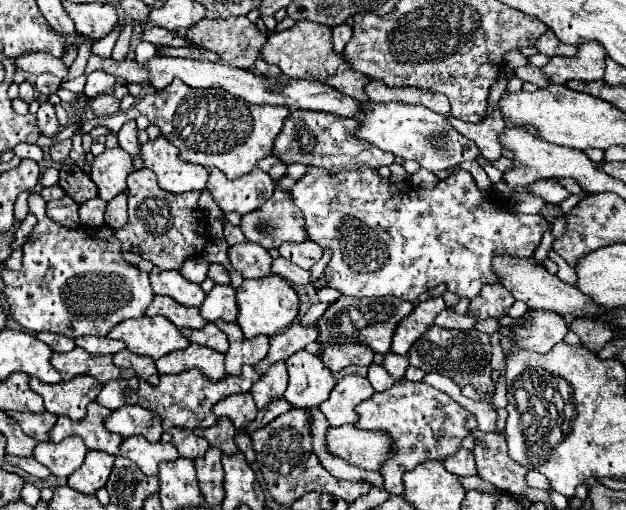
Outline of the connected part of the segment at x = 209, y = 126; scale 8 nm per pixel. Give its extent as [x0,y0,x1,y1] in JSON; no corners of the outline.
[36,80,291,180]

